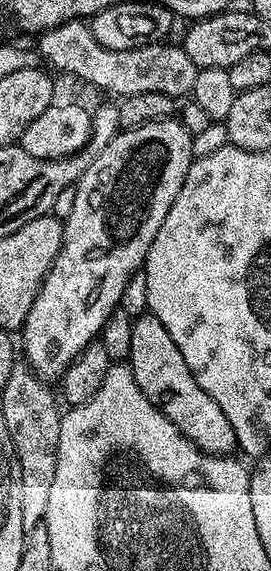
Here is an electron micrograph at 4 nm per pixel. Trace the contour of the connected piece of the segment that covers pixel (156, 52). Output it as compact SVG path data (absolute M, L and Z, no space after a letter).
M69 20L65 24L55 26L51 30L40 33L39 40L41 40L39 56L42 61L47 60L59 71L70 72L71 75L78 76L83 83L94 84L95 87L102 88L103 91L117 96L113 98L124 98L148 91L172 98L188 97L195 86L195 78L199 71L195 62L191 62L191 58L187 58L184 47L177 45L176 48L175 45L169 44L170 42L139 46L135 50L107 50L103 46L99 46L99 42L95 42L95 38L85 20Z

